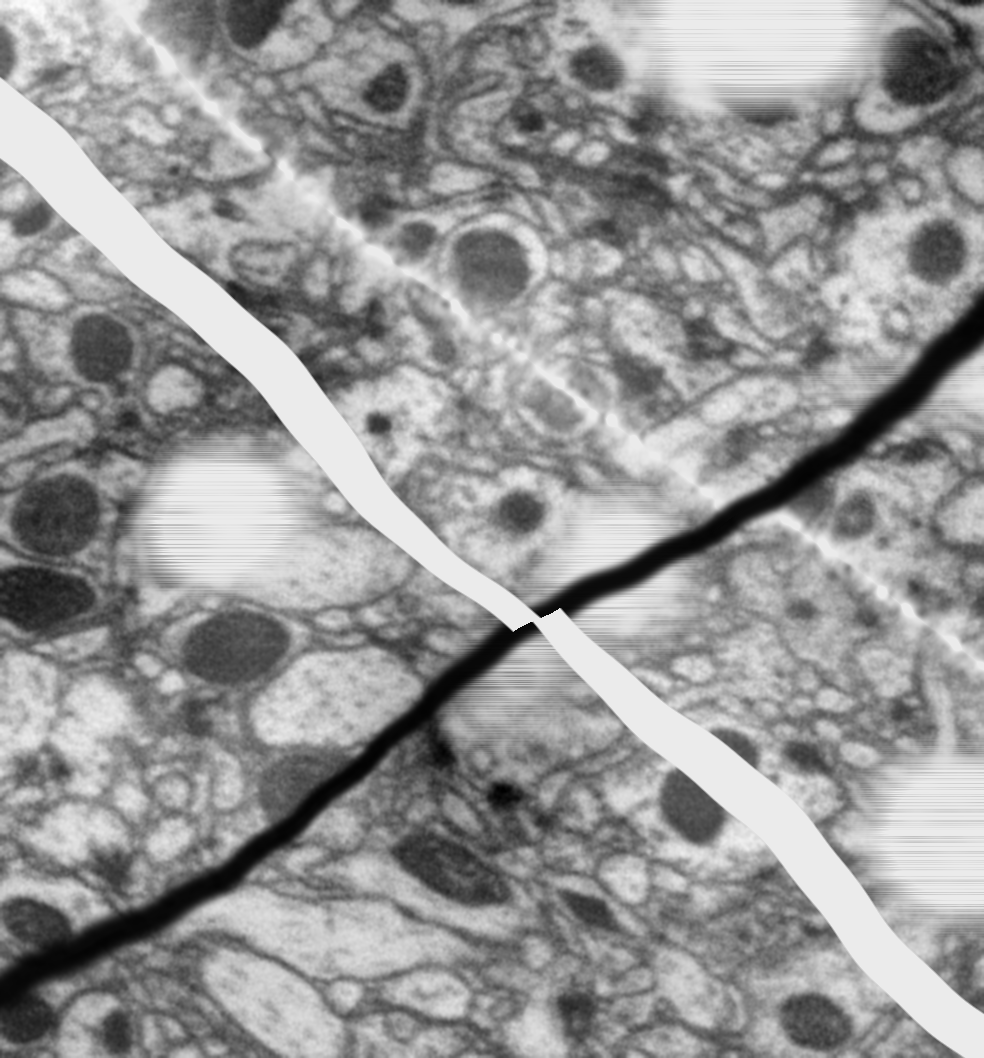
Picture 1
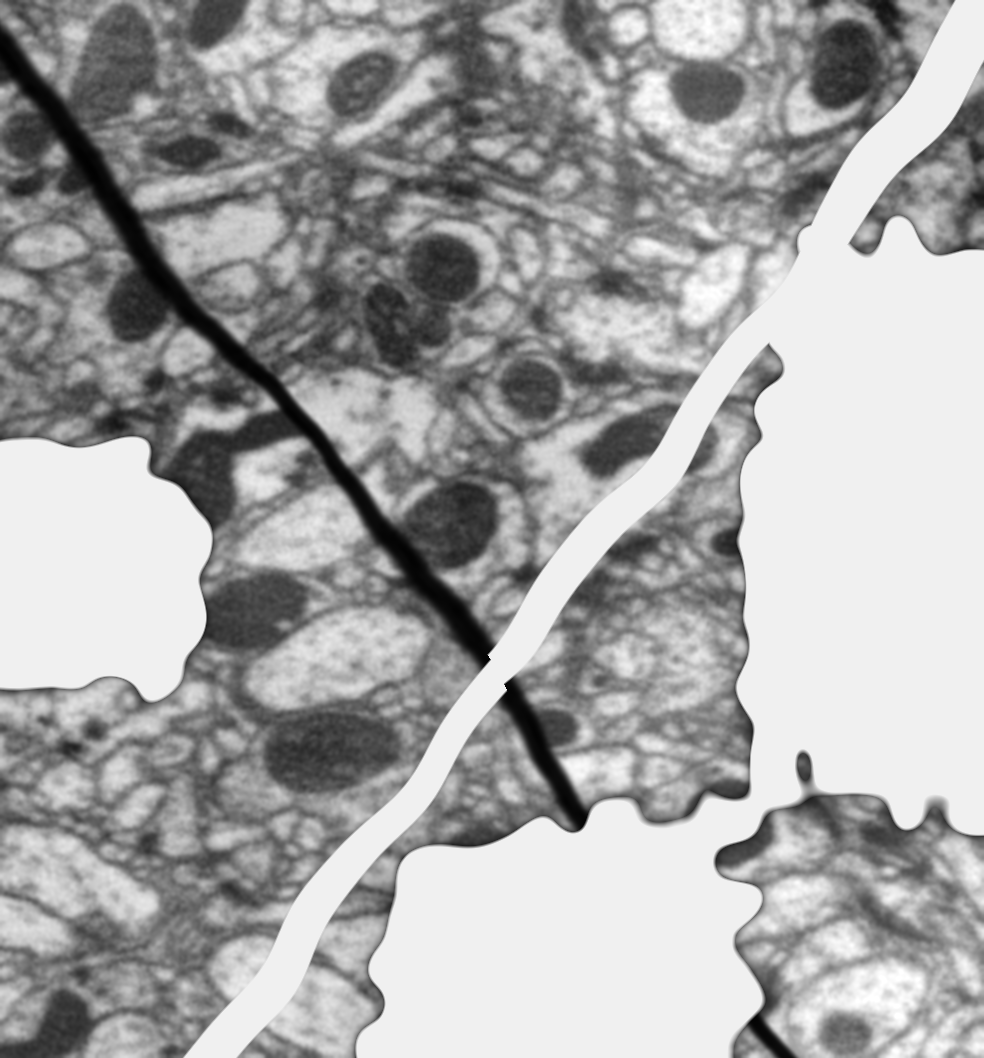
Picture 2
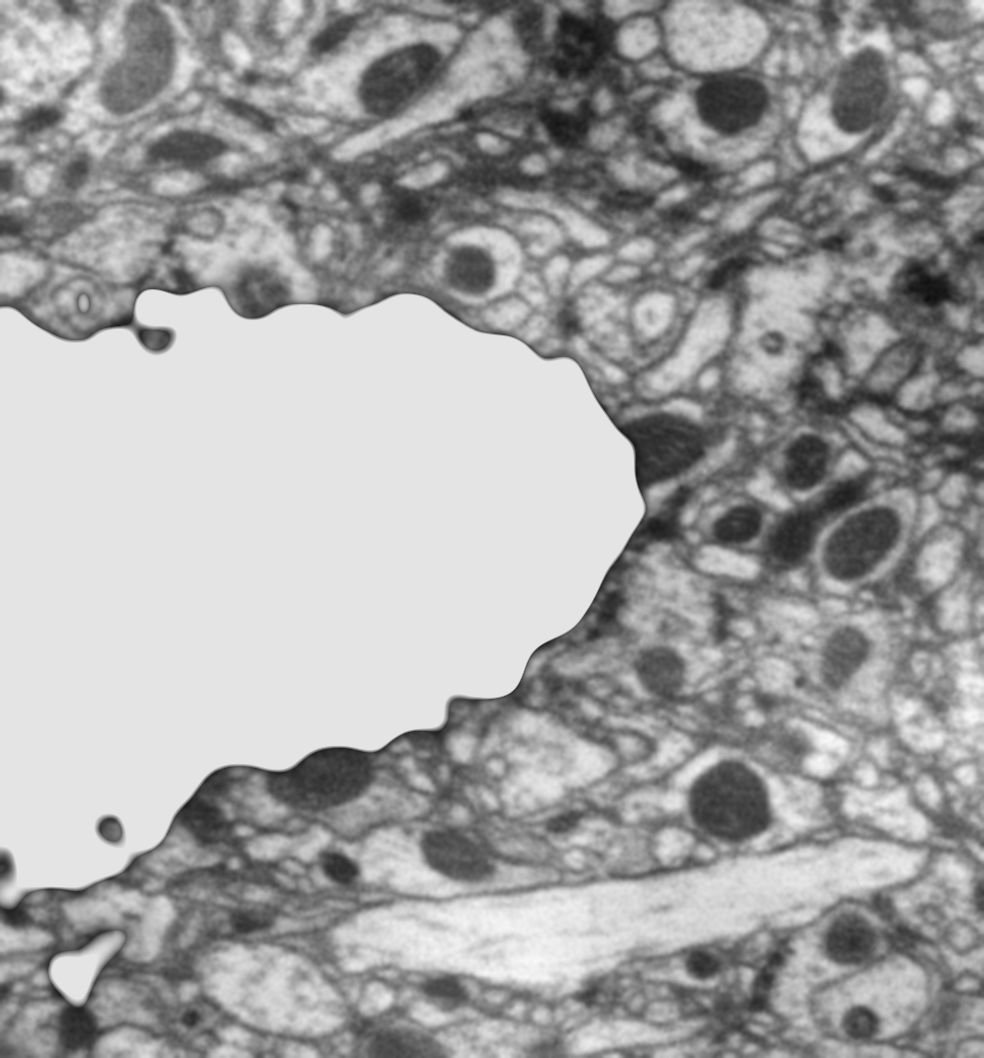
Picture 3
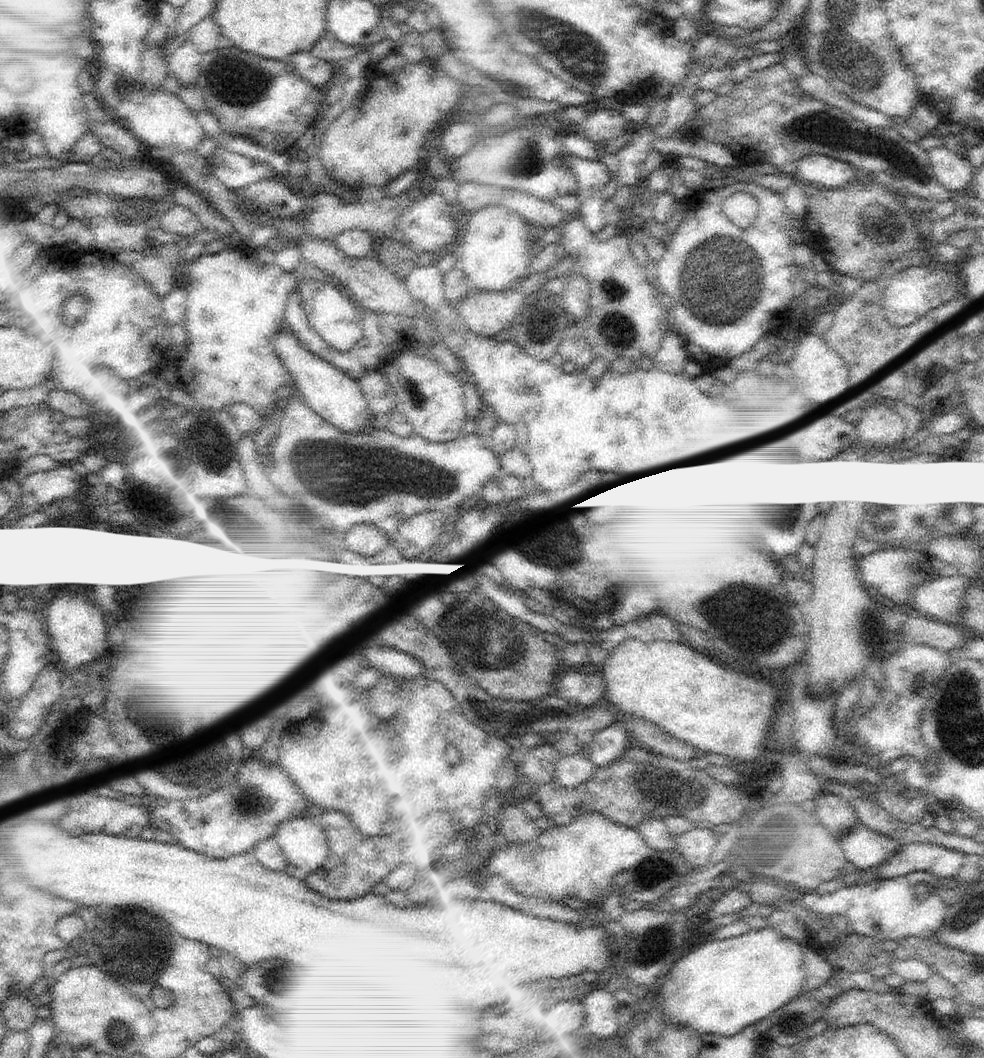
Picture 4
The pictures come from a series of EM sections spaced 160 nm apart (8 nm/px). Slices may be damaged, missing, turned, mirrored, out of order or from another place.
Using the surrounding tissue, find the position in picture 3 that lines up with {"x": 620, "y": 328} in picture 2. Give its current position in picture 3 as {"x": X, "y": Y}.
{"x": 641, "y": 329}

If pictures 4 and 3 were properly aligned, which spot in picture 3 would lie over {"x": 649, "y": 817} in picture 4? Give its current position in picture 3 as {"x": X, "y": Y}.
{"x": 325, "y": 810}

